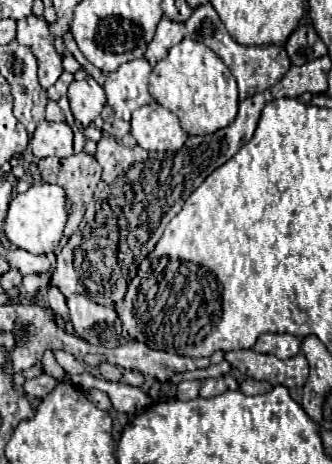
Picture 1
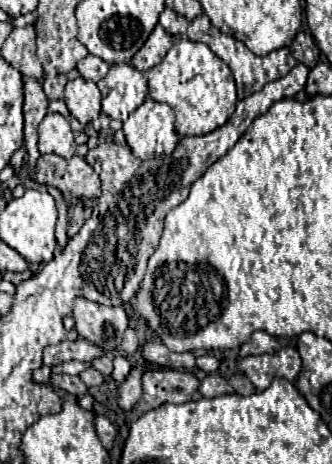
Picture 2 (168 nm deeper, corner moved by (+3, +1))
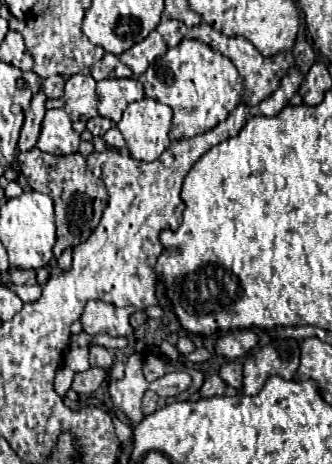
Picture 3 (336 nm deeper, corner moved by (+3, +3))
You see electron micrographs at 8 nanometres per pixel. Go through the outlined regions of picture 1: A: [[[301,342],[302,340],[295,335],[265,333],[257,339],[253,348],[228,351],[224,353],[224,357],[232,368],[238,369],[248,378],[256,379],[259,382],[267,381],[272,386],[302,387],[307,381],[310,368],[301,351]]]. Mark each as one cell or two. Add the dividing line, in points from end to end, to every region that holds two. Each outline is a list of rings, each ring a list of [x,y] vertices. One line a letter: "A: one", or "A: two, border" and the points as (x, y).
A: two, border (251, 348), (258, 352), (274, 354), (281, 359), (289, 358), (298, 352), (301, 353)

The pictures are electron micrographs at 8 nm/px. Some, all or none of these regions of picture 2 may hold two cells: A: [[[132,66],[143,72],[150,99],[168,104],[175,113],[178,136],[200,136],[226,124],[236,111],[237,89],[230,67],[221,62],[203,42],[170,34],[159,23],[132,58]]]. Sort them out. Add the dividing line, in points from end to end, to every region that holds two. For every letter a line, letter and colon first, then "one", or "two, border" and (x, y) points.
A: two, border (177, 37), (161, 60), (143, 73)

